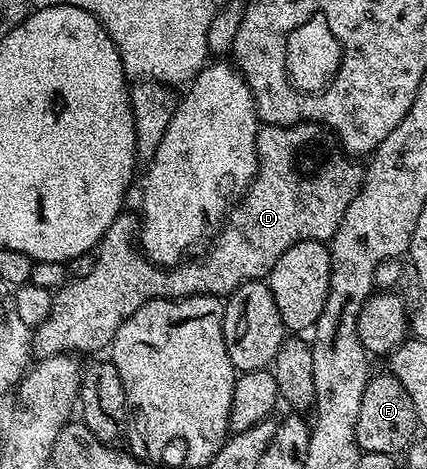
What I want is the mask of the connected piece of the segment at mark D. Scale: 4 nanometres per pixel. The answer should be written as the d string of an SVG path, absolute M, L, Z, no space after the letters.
M313 122L288 126L262 124L256 138L256 154L258 173L250 183L250 189L245 192L240 203L230 209L228 219L221 225L222 233L215 238L214 245L199 260L190 258L173 268L163 268L146 259L136 243L140 227L139 217L135 213L133 216L130 210L123 210L98 241L98 257L93 257L90 273L71 279L71 284L63 283L58 288L63 287L53 297L48 318L44 318L42 325L33 333L33 351L43 357L109 349L114 343L116 330L120 330L123 322L150 300L176 300L179 296L225 298L246 280L269 277L280 254L296 246L296 242L333 240L344 218L344 210L348 210L348 202L352 202L352 198L356 198L356 194L362 189L363 165L343 152L341 144L323 125Z

